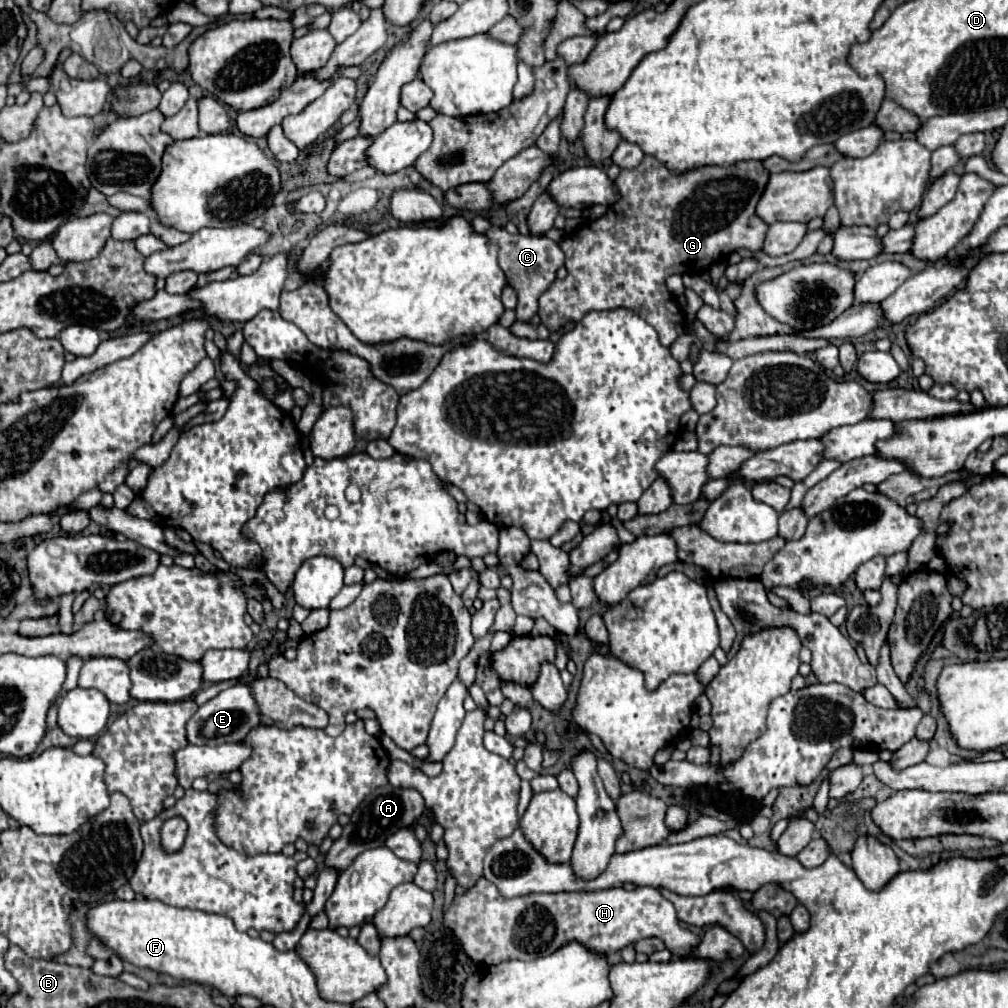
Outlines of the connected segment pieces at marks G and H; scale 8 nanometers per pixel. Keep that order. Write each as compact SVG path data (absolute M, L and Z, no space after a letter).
M645 156L643 162L633 170L621 170L613 186L619 200L609 204L607 212L587 226L581 226L581 238L567 234L559 248L565 254L565 266L569 274L563 280L555 280L539 298L539 316L549 332L557 332L567 322L579 322L587 312L629 308L637 312L647 324L651 324L663 346L671 346L677 336L685 332L685 316L681 308L671 304L671 292L665 280L671 274L701 274L711 264L725 260L739 248L761 250L765 230L769 228L755 214L755 206L765 190L769 172L761 162L737 162L733 166L705 166L685 174L671 174L657 158Z
M481 878L473 888L469 888L463 896L455 896L451 908L447 910L443 924L457 936L463 952L475 964L497 966L505 960L533 960L539 956L549 956L555 950L567 946L569 942L583 944L589 952L597 956L609 956L619 952L627 944L633 944L643 938L659 938L671 950L673 958L691 958L693 948L699 946L701 936L681 928L679 920L675 920L675 906L663 898L659 888L641 886L633 892L623 888L609 888L597 892L557 892L557 894L527 894L517 898L503 898L489 880Z

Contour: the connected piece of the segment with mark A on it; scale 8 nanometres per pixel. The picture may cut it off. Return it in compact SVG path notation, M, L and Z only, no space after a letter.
M387 784L373 790L373 794L369 794L369 798L365 798L365 802L361 802L361 806L351 814L351 822L343 828L341 838L333 842L329 854L325 856L325 864L345 870L361 852L383 846L383 842L391 834L395 834L395 830L413 826L423 816L423 812L425 800L415 788L393 788L391 784Z

